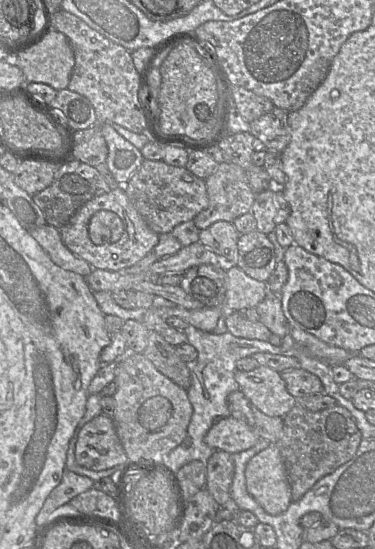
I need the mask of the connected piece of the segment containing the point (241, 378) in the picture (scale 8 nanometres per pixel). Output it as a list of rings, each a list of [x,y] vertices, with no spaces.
[[[259,365],[247,372],[237,370],[235,380],[245,397],[267,416],[283,418],[297,404],[297,399],[287,391],[281,374],[267,366]]]

